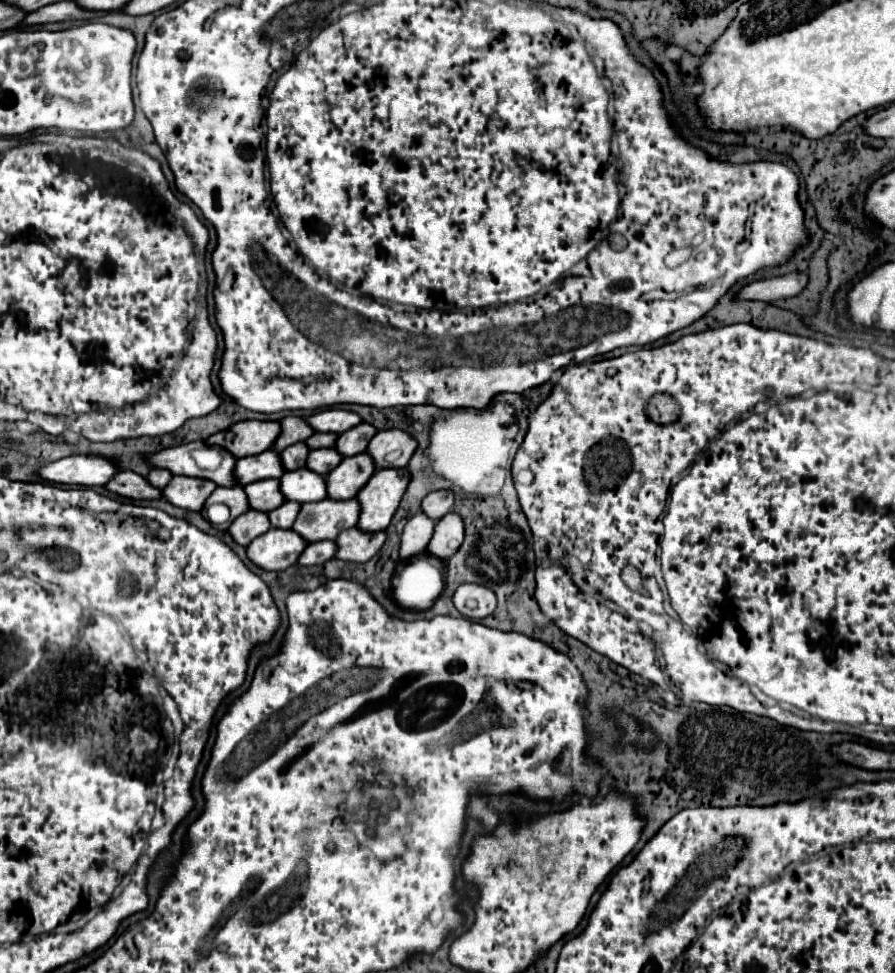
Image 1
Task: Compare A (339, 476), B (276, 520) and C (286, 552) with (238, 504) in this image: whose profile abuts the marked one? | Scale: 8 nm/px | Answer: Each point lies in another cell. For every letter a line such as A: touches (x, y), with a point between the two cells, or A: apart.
A: apart
B: apart
C: apart

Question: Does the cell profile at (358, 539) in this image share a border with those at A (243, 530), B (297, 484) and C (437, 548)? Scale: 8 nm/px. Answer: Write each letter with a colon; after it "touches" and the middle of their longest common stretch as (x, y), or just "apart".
A: apart
B: apart
C: apart

